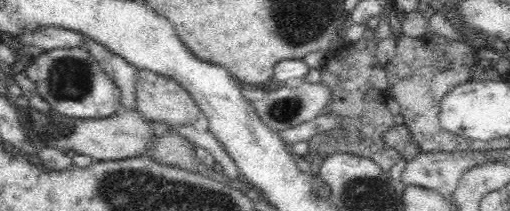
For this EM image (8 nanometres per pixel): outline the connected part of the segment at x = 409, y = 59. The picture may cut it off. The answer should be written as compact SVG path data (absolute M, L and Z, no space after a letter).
M401 35L397 52L384 68L388 77L387 97L395 99L411 130L413 140L425 152L455 152L473 150L472 139L445 132L440 126L439 100L453 86L471 79L471 68L478 61L476 52L463 42L451 42L443 36L421 37L414 40Z

